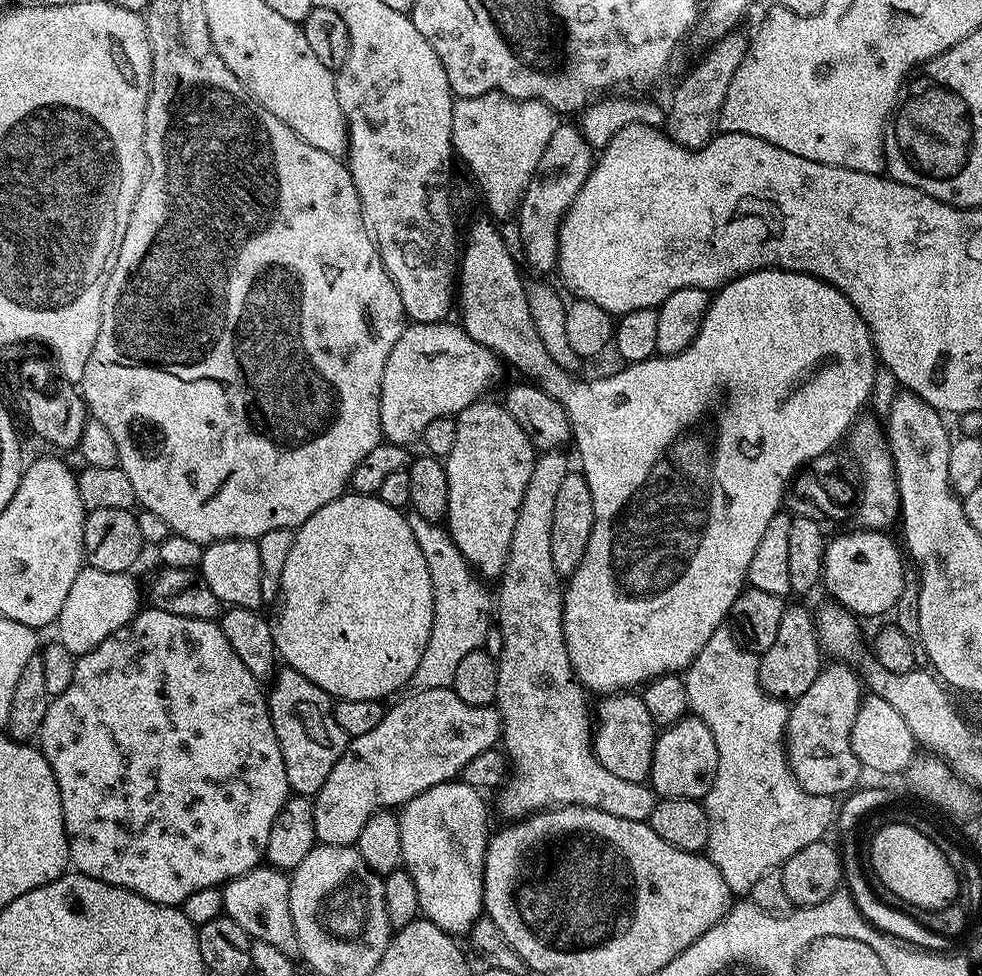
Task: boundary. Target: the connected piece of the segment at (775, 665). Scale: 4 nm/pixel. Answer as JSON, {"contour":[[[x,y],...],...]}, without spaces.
{"contour":[[[796,604],[785,607],[782,622],[778,626],[778,635],[774,637],[774,646],[760,656],[758,682],[762,690],[779,700],[791,702],[806,694],[814,678],[818,678],[822,667],[822,649],[816,636],[816,617],[811,611],[807,612],[802,605]]]}

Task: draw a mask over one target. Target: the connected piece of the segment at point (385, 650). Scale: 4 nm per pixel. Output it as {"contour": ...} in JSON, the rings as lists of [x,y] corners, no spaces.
{"contour":[[[345,494],[339,496],[334,502],[322,506],[313,514],[307,522],[295,529],[296,537],[294,546],[290,546],[290,555],[286,558],[286,566],[282,569],[282,582],[280,583],[280,594],[278,603],[275,605],[275,618],[271,621],[273,642],[279,659],[287,667],[298,670],[314,686],[318,686],[329,696],[339,700],[348,699],[370,699],[383,701],[384,696],[391,692],[399,693],[403,684],[411,681],[414,670],[418,670],[418,662],[422,662],[422,650],[426,650],[426,642],[430,638],[430,626],[434,614],[434,602],[432,601],[432,583],[430,572],[426,570],[426,558],[422,558],[422,550],[418,550],[418,542],[414,538],[414,530],[410,530],[408,516],[394,506],[386,506],[379,495],[357,496]]]}

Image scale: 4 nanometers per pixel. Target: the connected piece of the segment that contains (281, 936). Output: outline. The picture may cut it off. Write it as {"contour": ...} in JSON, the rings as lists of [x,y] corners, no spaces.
{"contour":[[[257,866],[246,874],[235,876],[223,885],[224,911],[253,940],[270,942],[282,954],[296,958],[300,956],[298,934],[294,930],[294,918],[290,914],[289,877],[281,869],[271,866]]]}

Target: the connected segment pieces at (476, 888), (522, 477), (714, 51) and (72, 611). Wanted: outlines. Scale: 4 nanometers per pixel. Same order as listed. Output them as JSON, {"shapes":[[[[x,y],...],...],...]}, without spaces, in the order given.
{"shapes":[[[[463,779],[448,780],[445,784],[430,786],[408,804],[399,809],[402,852],[400,862],[403,871],[410,874],[414,890],[418,890],[419,915],[434,922],[443,932],[451,932],[460,938],[468,933],[474,922],[484,912],[484,855],[488,845],[488,808],[477,789]]],[[[477,402],[466,406],[466,410],[462,410],[455,417],[458,434],[454,441],[454,450],[450,450],[444,466],[448,479],[446,527],[449,535],[452,536],[454,546],[458,548],[468,564],[481,577],[484,575],[485,581],[495,581],[504,573],[510,542],[514,538],[514,522],[518,522],[522,494],[526,490],[526,484],[530,482],[530,474],[536,465],[538,453],[530,438],[522,430],[522,426],[518,426],[518,422],[510,418],[505,408],[499,403],[484,403],[488,402]]],[[[740,30],[729,32],[716,41],[707,49],[708,54],[703,60],[695,66],[691,74],[685,76],[675,90],[670,106],[668,105],[664,126],[667,135],[676,144],[695,150],[703,148],[712,139],[730,82],[733,81],[738,66],[745,60],[745,54],[748,52],[750,40],[742,33]]],[[[87,566],[81,568],[70,595],[62,606],[62,614],[54,625],[58,642],[66,646],[75,657],[85,656],[110,638],[122,626],[126,626],[142,608],[142,588],[128,572],[107,572]]]]}

